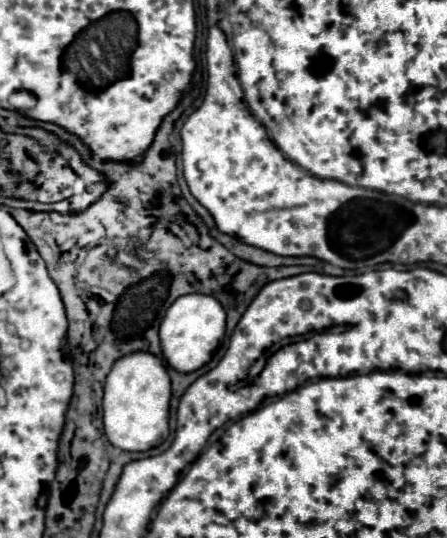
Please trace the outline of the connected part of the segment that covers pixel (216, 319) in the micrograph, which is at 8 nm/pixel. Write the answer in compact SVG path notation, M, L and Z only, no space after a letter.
M185 294L173 302L173 306L167 310L161 328L161 350L167 360L167 364L177 372L195 372L201 366L205 366L217 346L221 344L225 336L225 310L223 306L207 294Z

